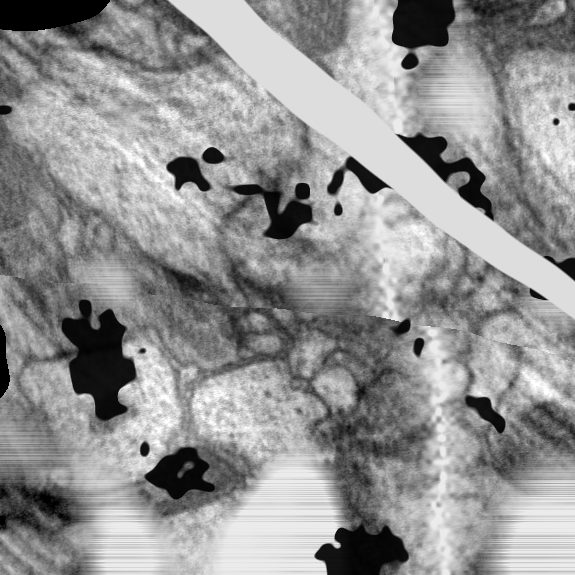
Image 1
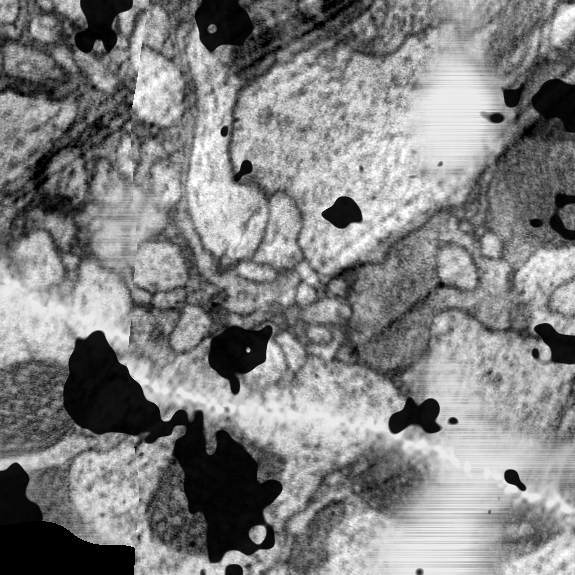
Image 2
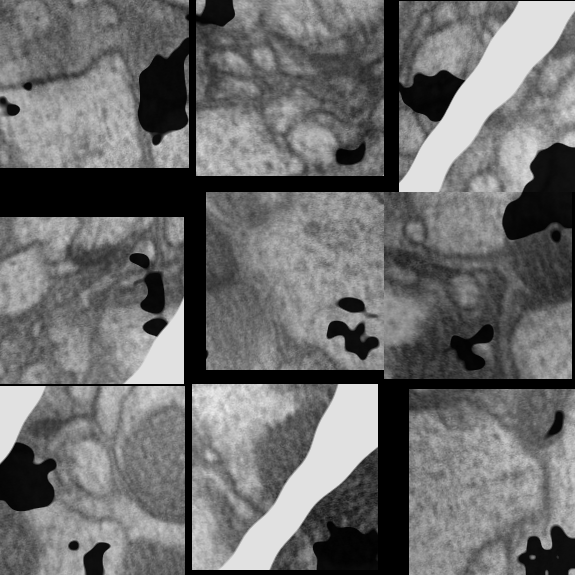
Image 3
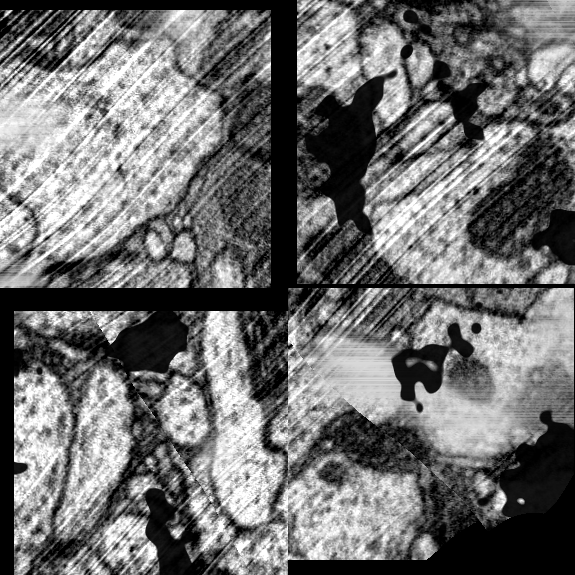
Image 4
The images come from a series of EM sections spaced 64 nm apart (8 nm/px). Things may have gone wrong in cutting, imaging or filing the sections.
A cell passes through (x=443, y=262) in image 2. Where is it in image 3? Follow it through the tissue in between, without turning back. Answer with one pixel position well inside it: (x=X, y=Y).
(x=108, y=15)

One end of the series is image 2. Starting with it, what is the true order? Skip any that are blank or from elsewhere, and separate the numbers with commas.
2, 3, 1, 4

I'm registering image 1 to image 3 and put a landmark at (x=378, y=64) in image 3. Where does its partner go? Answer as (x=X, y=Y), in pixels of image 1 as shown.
(x=356, y=295)

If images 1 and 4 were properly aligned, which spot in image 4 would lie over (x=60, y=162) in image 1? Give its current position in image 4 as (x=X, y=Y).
(x=177, y=164)

